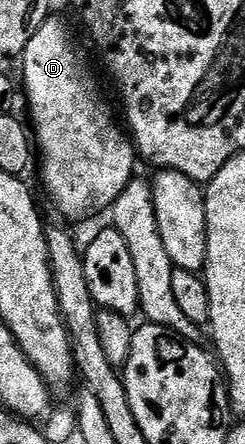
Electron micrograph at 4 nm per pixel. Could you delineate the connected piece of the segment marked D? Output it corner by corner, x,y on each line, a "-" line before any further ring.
49,18
39,27
37,34
33,34
33,38
29,42
29,46
25,46
21,57
23,63
23,80
21,76
21,84
25,89
25,108
31,111
30,127
33,129
33,140
37,145
37,156
43,159
43,188
47,191
47,196
51,199
51,204
64,216
67,220
83,220
86,216
95,216
98,212
103,212
112,207
116,198
121,194
121,190
125,190
125,186
136,175
135,160
137,161
137,153
135,145
128,133
121,127
120,121
111,117
111,112
105,105
99,101
99,88
95,85
95,80
91,77
89,69
83,65
83,60
79,57
79,52
75,49
75,44
71,41
71,36
67,33
67,28
61,21
56,18

